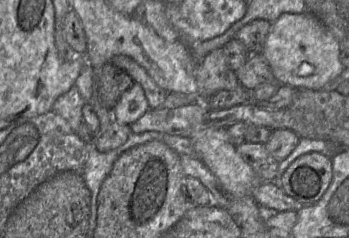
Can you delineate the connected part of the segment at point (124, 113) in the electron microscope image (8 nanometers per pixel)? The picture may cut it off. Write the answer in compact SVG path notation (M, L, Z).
M133 82L111 110L112 119L121 125L131 125L149 110L148 101L140 84Z

